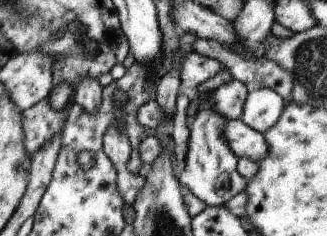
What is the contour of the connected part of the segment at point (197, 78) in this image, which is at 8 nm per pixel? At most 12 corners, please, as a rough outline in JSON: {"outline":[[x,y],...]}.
{"outline":[[183,56],[181,84],[196,89],[226,68],[217,59]]}

